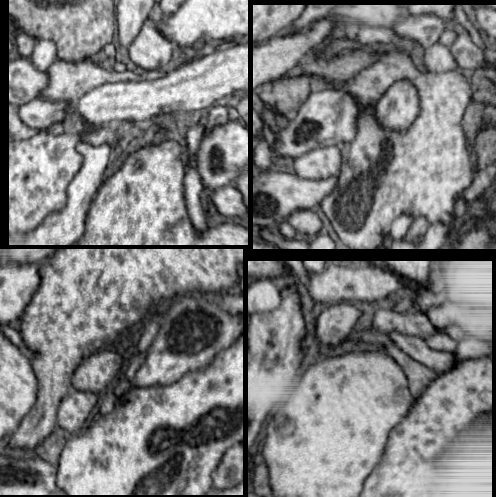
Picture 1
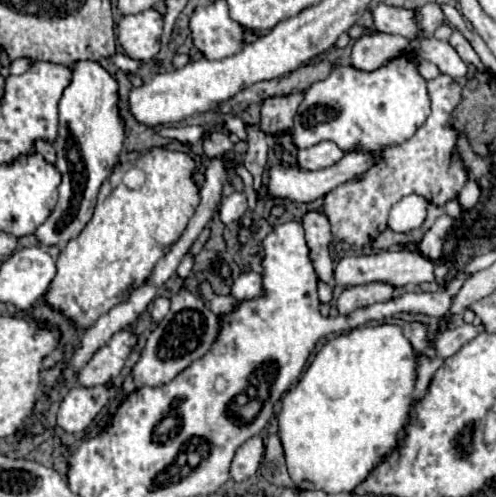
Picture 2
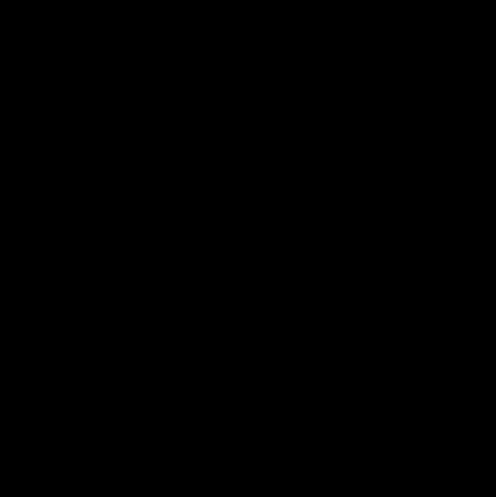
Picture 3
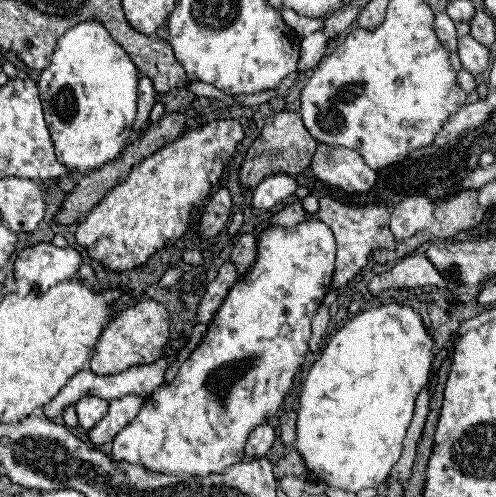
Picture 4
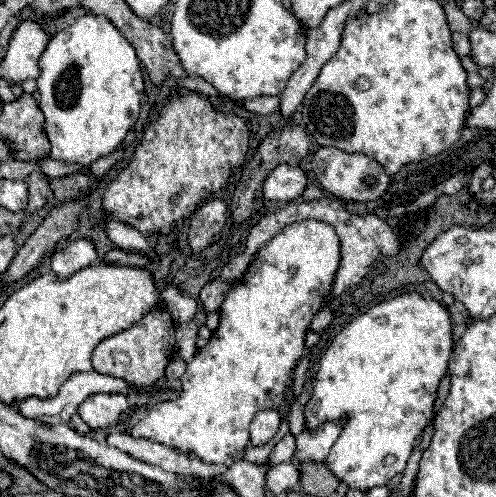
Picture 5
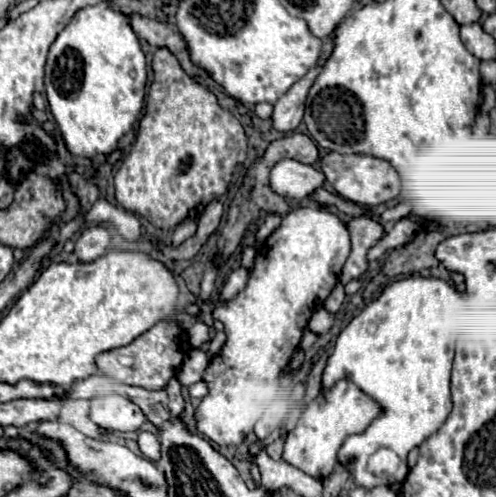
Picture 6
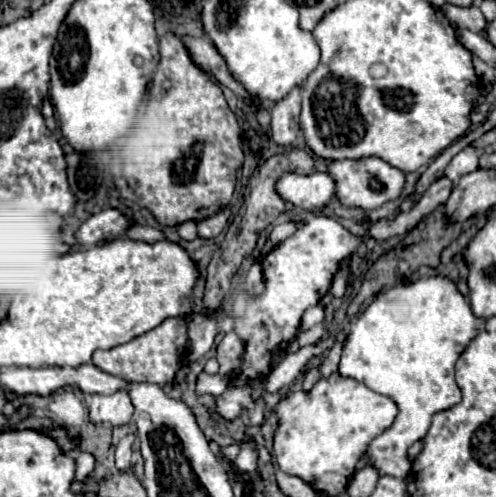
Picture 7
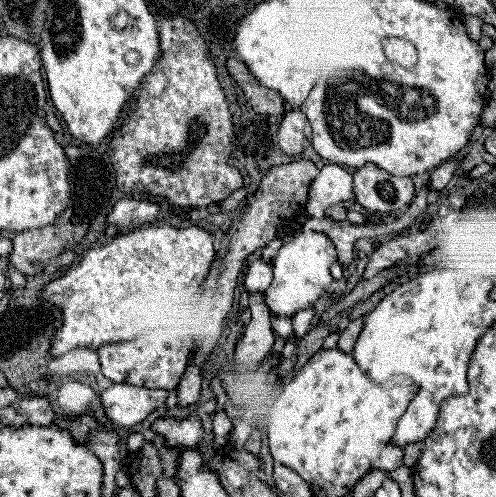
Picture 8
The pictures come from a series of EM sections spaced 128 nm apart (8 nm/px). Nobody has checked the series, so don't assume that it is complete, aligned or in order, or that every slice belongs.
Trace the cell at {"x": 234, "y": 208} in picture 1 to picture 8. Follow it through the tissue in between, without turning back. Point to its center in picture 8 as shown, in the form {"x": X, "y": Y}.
{"x": 334, "y": 184}

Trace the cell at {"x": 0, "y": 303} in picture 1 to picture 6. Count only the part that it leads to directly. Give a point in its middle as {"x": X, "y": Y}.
{"x": 95, "y": 242}

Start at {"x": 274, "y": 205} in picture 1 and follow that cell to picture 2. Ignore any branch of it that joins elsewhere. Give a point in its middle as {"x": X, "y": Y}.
{"x": 285, "y": 184}

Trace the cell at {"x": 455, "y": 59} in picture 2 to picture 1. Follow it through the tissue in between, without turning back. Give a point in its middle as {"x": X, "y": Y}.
{"x": 438, "y": 58}

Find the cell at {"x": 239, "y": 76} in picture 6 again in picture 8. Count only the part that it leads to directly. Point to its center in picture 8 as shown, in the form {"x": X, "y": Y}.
{"x": 267, "y": 40}

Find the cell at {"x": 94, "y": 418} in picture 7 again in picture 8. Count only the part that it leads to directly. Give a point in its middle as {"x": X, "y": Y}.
{"x": 127, "y": 406}

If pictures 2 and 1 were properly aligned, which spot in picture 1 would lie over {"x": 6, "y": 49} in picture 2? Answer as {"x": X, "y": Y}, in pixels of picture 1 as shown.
{"x": 22, "y": 44}

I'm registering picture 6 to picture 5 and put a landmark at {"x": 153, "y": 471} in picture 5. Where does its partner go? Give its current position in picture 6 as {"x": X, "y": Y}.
{"x": 164, "y": 470}

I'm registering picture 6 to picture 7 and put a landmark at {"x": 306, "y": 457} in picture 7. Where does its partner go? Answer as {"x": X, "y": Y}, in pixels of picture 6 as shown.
{"x": 300, "y": 452}

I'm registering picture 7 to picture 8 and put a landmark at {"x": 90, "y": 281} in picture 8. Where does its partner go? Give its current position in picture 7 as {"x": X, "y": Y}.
{"x": 85, "y": 281}

